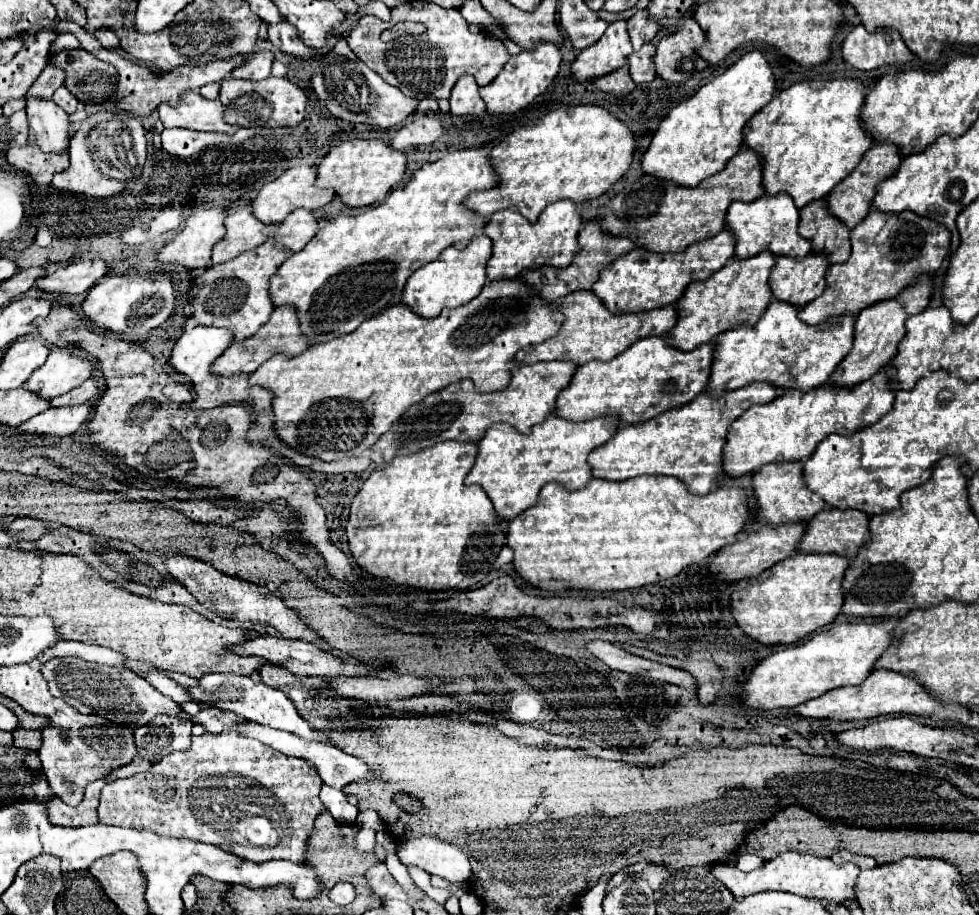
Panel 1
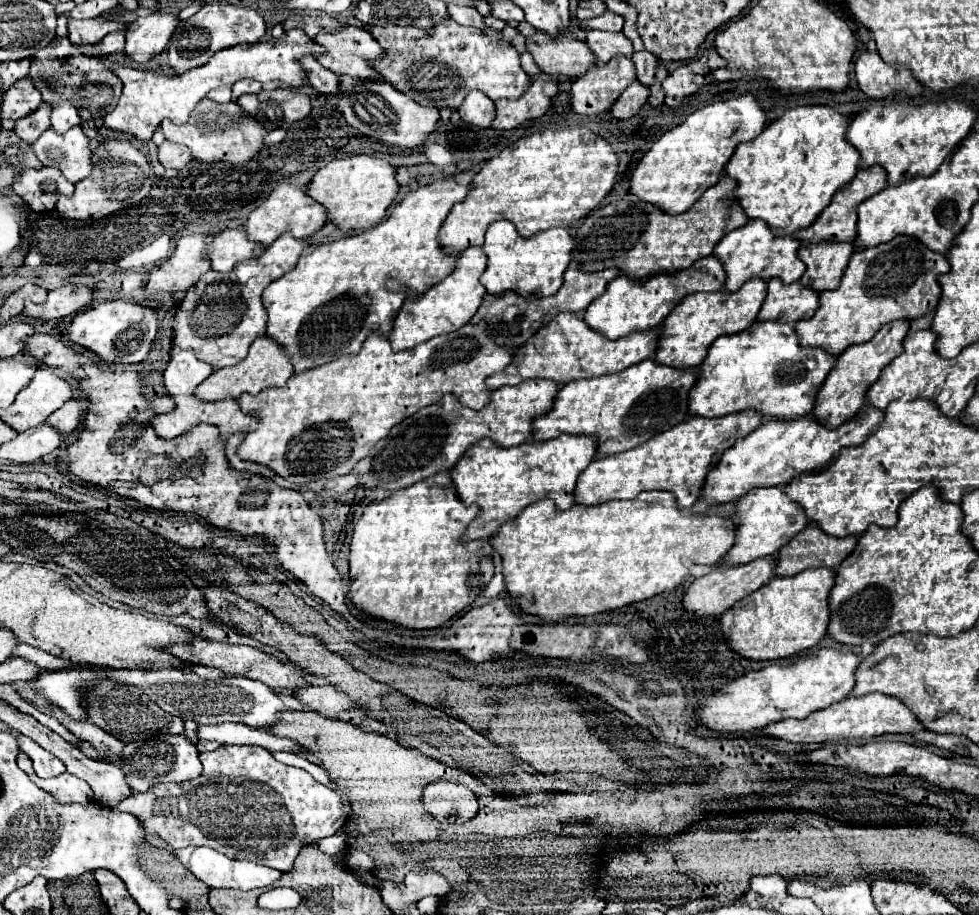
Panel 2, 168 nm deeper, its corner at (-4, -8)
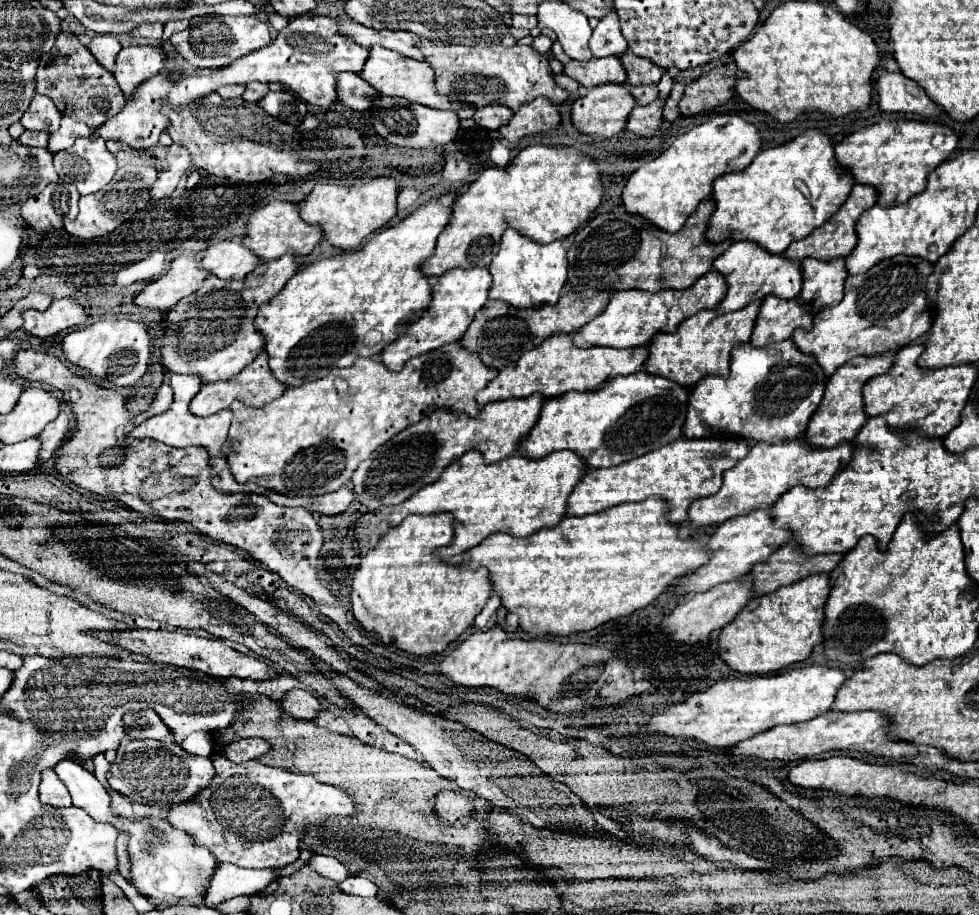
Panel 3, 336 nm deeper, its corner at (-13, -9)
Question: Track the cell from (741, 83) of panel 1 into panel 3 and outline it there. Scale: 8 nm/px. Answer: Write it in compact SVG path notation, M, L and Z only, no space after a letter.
M729 114L713 116L701 126L679 136L661 156L645 162L631 174L621 194L623 208L625 212L651 220L659 230L677 232L695 212L697 204L711 196L713 180L747 168L759 150L761 138L753 124L747 124L741 118L729 118Z

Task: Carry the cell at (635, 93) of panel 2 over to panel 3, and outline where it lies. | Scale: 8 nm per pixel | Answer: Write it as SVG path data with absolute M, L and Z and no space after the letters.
M657 96L651 104L647 106L635 106L627 120L627 130L643 136L643 138L651 138L655 136L655 132L661 128L663 124L663 106L665 106L665 96Z

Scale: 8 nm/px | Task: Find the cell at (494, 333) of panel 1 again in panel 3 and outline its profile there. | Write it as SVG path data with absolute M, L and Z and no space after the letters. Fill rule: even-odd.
M459 342L445 344L445 346L441 346L441 348L433 350L433 352L427 352L427 354L421 354L421 356L411 358L403 366L401 372L391 372L391 370L383 368L383 364L379 364L377 358L357 358L353 362L353 366L349 366L349 368L333 370L329 376L325 376L321 380L315 380L315 382L307 382L307 384L303 384L299 388L287 388L277 400L273 400L271 404L267 404L263 408L251 408L251 406L245 406L243 402L231 404L231 412L233 412L233 422L231 422L231 430L229 430L231 440L227 440L227 444L223 446L223 454L227 456L227 464L231 468L231 474L241 484L255 482L255 484L259 484L259 486L263 486L267 490L273 490L273 492L279 492L279 494L285 494L285 496L321 496L321 494L327 494L327 492L335 492L335 490L339 490L341 486L345 486L351 480L351 476L353 476L355 468L359 466L359 462L361 460L367 460L375 452L375 448L379 448L381 444L385 444L387 440L391 440L395 434L399 434L401 430L405 430L409 424L415 424L421 418L425 418L431 410L435 410L435 408L447 408L449 412L465 412L471 418L479 416L481 406L477 404L475 394L479 390L483 390L495 376L497 376L497 370L487 368L475 354L471 354L469 350L465 350ZM335 378L339 378L341 384L345 384L345 386L341 386L341 390L339 390L339 386L335 386Z

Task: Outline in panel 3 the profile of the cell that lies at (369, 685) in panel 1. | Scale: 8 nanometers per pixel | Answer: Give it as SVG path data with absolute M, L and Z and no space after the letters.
M289 690L281 698L279 706L287 714L291 714L293 718L297 718L297 720L311 720L321 710L319 700L311 692L307 692L307 690Z

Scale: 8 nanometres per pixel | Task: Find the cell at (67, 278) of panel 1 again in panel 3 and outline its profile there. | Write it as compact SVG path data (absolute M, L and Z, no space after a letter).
M61 298L61 300L53 300L53 304L45 310L27 310L23 312L23 330L29 336L37 336L37 338L47 338L53 334L59 334L63 330L75 328L75 326L85 326L89 324L89 316L85 314L83 306L79 306L75 300L71 298Z

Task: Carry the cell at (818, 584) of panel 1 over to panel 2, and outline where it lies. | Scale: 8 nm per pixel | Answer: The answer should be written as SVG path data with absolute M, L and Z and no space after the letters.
M828 567L806 569L792 577L774 577L720 617L728 645L742 657L756 661L774 661L814 647L824 639L830 625L828 597L834 579L836 573Z

